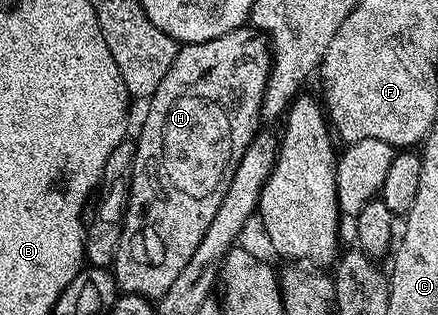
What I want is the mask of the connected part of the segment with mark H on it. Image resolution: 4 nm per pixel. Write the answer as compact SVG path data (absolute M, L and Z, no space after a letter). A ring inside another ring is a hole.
M253 27L233 29L228 35L220 35L220 39L212 39L208 43L182 45L179 48L172 67L168 67L168 75L164 75L164 79L160 79L160 87L156 87L156 91L148 98L147 105L150 106L146 109L142 130L139 131L138 137L136 136L134 170L130 173L130 195L126 203L126 215L122 219L120 243L114 252L112 266L114 279L118 282L119 290L122 293L135 293L141 297L161 299L168 291L168 287L172 287L172 282L180 276L180 271L184 271L184 267L188 267L188 259L192 259L196 247L200 247L200 243L204 239L204 231L208 231L208 223L212 223L216 211L220 211L220 203L226 194L227 183L234 178L244 151L248 151L249 145L259 132L258 121L263 120L262 100L266 94L271 60L269 40Z

